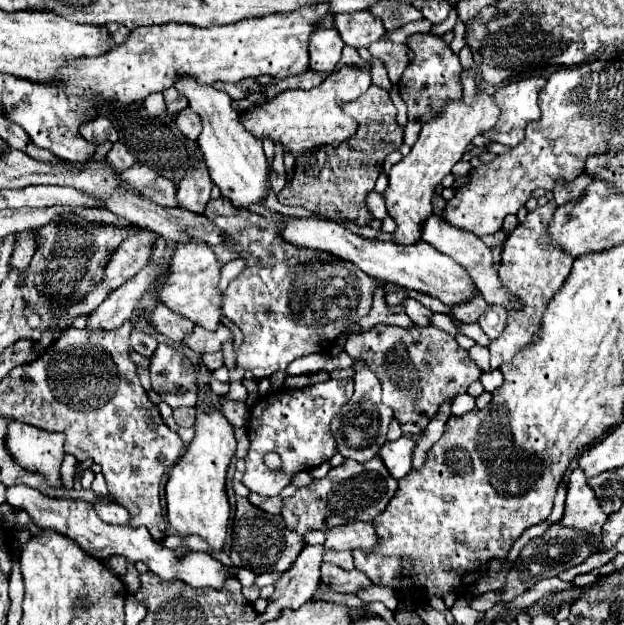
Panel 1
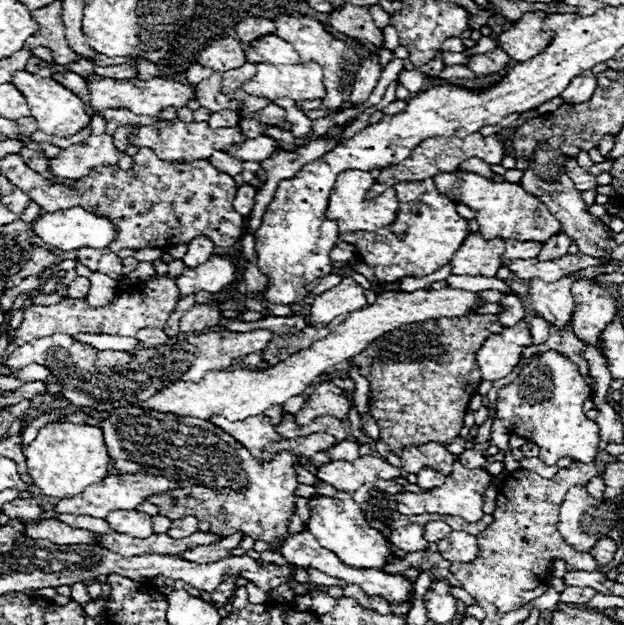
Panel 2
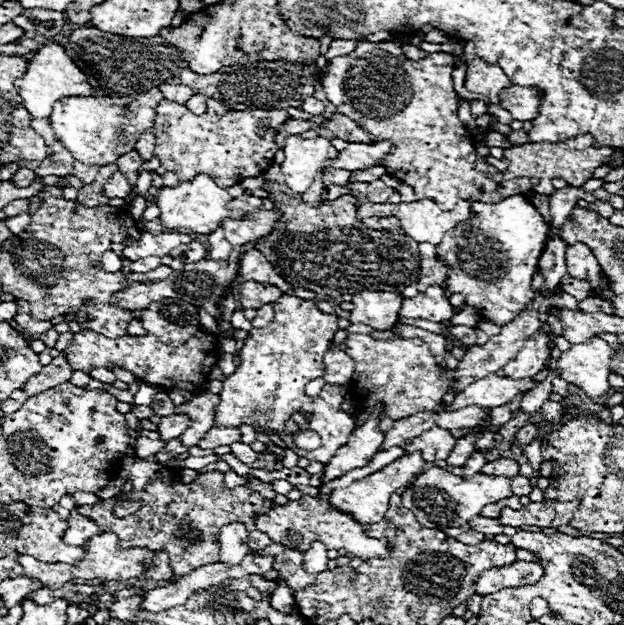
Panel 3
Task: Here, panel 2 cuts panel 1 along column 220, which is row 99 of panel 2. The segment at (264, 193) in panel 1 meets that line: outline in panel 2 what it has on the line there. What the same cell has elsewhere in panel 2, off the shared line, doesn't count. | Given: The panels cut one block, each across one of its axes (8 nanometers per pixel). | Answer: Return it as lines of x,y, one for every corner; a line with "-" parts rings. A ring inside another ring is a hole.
98,74
88,78
88,88
90,88
90,106
98,112
106,108
128,108
138,116
156,116
164,108
184,108
188,106
190,98
196,94
194,84
184,84
174,78
152,78
152,80
114,80
114,78
102,78

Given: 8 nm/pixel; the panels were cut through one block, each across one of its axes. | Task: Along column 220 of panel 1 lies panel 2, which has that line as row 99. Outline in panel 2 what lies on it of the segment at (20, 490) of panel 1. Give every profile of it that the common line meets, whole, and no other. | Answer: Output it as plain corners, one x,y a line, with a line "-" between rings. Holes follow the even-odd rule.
582,72
582,76
576,76
564,90
562,90
562,100
566,104
580,104
586,102
594,90
596,90
598,82
594,78
594,72

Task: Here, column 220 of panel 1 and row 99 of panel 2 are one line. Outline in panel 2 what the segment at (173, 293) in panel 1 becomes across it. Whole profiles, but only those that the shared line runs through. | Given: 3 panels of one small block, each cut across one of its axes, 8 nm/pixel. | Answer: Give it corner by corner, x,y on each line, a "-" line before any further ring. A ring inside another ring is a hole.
260,62
256,74
244,82
248,94
260,98
292,98
292,100
322,100
326,88
322,84
322,68
316,62
300,64
266,64

